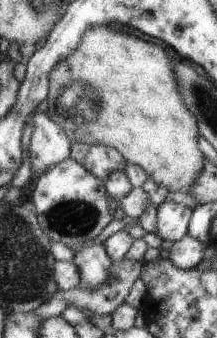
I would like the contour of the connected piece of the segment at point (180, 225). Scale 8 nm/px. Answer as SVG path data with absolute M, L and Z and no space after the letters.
M175 201L162 203L157 209L157 231L163 240L171 240L176 244L190 234L195 209Z

